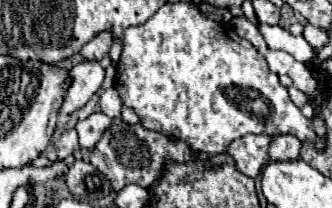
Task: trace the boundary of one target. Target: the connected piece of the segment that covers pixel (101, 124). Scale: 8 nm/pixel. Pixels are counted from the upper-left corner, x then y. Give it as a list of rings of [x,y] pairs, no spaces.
[[[102,112],[90,114],[86,120],[80,120],[80,122],[76,124],[76,132],[78,132],[78,136],[80,136],[80,146],[92,150],[92,146],[100,140],[100,136],[104,134],[104,130],[106,130],[110,124],[112,124],[112,120],[110,120],[106,114],[102,114]]]

